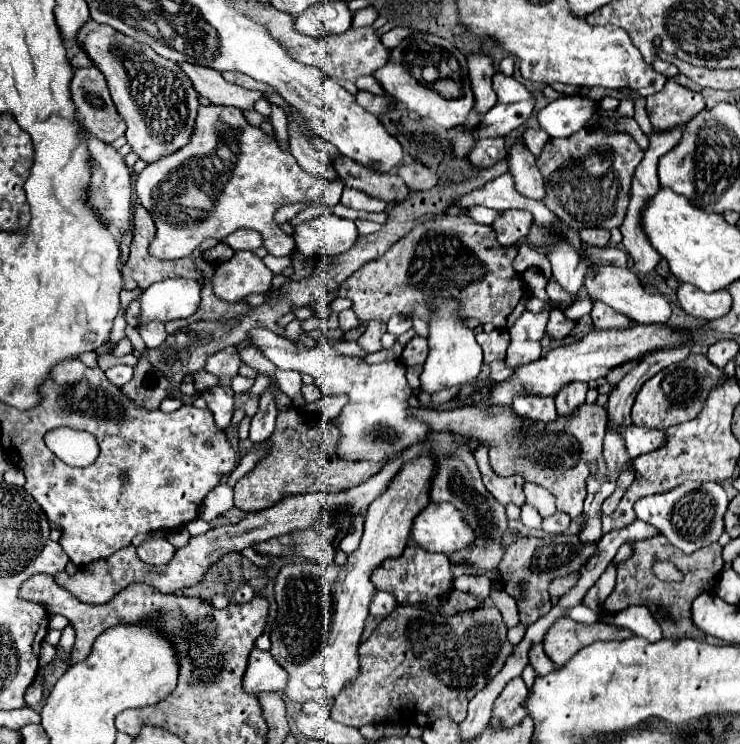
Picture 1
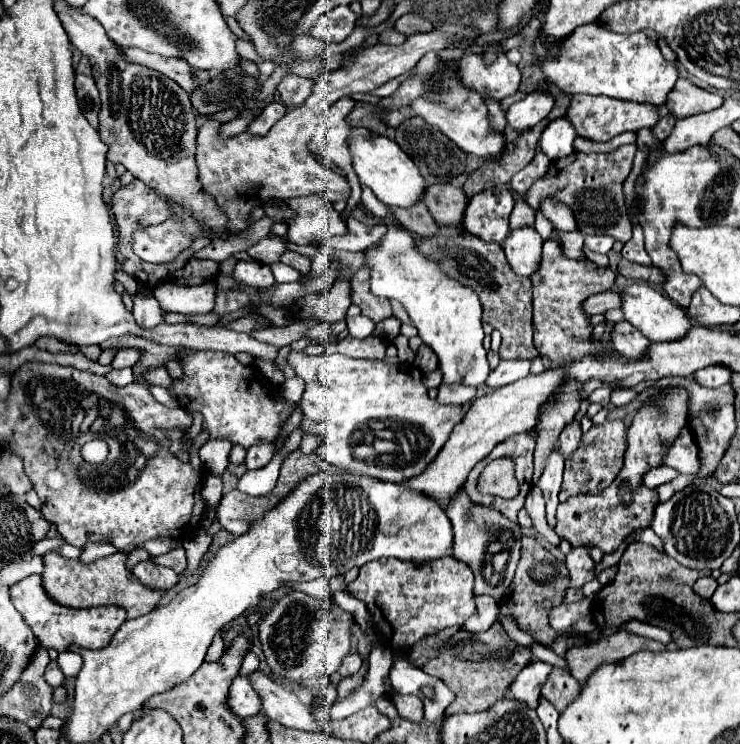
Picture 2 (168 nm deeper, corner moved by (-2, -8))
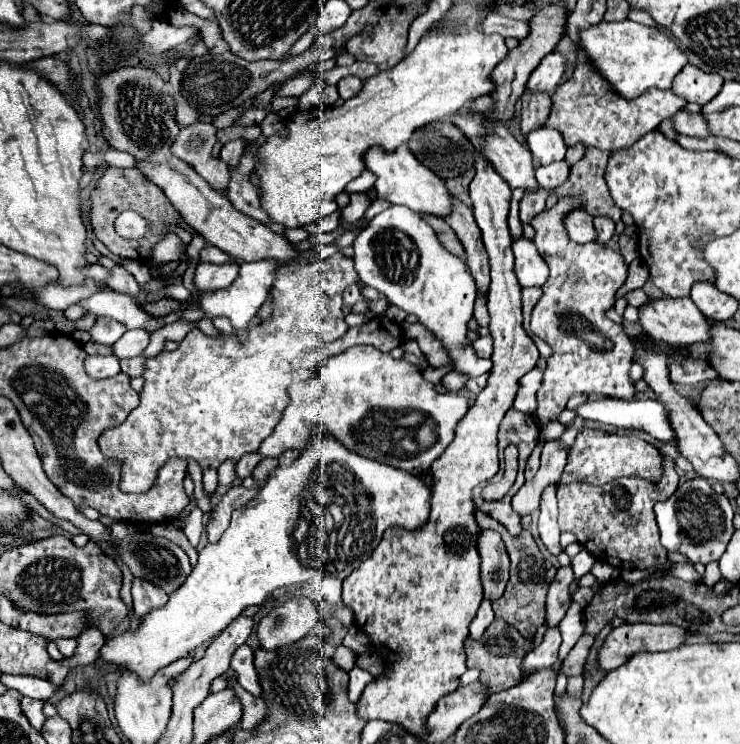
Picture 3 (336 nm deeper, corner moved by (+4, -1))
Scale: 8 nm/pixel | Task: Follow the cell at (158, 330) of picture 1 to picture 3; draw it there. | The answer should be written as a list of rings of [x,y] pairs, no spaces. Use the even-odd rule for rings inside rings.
[[[116,265],[110,273],[112,273],[112,275],[110,275],[110,279],[106,281],[108,287],[112,287],[114,291],[120,291],[120,293],[126,293],[126,295],[130,295],[130,297],[134,297],[134,299],[140,295],[142,289],[138,287],[136,279],[134,279],[122,265]]]

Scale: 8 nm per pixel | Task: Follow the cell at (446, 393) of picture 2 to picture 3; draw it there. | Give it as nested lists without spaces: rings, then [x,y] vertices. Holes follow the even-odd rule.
[[[450,371],[448,375],[444,375],[444,377],[442,377],[442,387],[444,387],[444,389],[448,389],[450,393],[458,393],[458,391],[462,391],[462,389],[466,387],[466,381],[468,381],[468,377],[464,377],[464,375],[460,375],[460,373]]]

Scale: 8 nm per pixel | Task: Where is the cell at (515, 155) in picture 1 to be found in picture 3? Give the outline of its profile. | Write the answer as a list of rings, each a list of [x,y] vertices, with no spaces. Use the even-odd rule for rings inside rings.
[[[572,209],[564,217],[564,229],[568,237],[576,243],[588,243],[594,241],[594,227],[592,227],[592,217],[584,209]]]

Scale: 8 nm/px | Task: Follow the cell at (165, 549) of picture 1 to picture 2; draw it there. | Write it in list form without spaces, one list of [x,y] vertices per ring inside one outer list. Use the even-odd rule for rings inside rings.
[[[150,560],[136,564],[132,574],[150,590],[172,590],[178,584],[178,574],[174,574],[170,568],[156,566]]]

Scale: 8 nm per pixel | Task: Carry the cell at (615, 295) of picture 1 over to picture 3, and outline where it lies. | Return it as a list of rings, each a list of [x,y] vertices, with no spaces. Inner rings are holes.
[[[648,297],[646,305],[638,307],[638,317],[642,329],[652,337],[654,341],[666,343],[666,345],[690,345],[696,341],[708,341],[708,321],[706,317],[696,309],[690,297],[684,299],[654,299]]]

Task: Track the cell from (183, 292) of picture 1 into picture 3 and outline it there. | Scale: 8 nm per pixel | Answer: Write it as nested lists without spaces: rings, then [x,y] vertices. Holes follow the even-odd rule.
[[[200,263],[194,273],[194,287],[200,293],[226,289],[238,277],[238,269],[240,267],[236,263],[224,263],[224,265]]]

